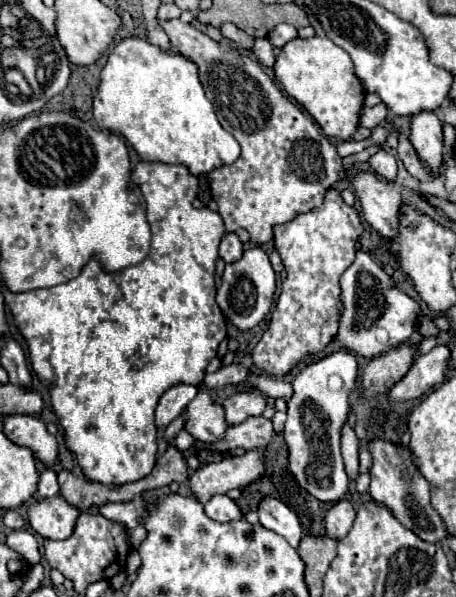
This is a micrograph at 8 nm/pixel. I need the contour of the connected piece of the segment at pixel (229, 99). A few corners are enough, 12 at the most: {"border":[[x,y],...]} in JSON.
{"border":[[180,19],[242,153],[208,173],[226,231],[272,229],[346,179],[328,141],[260,69]]}

